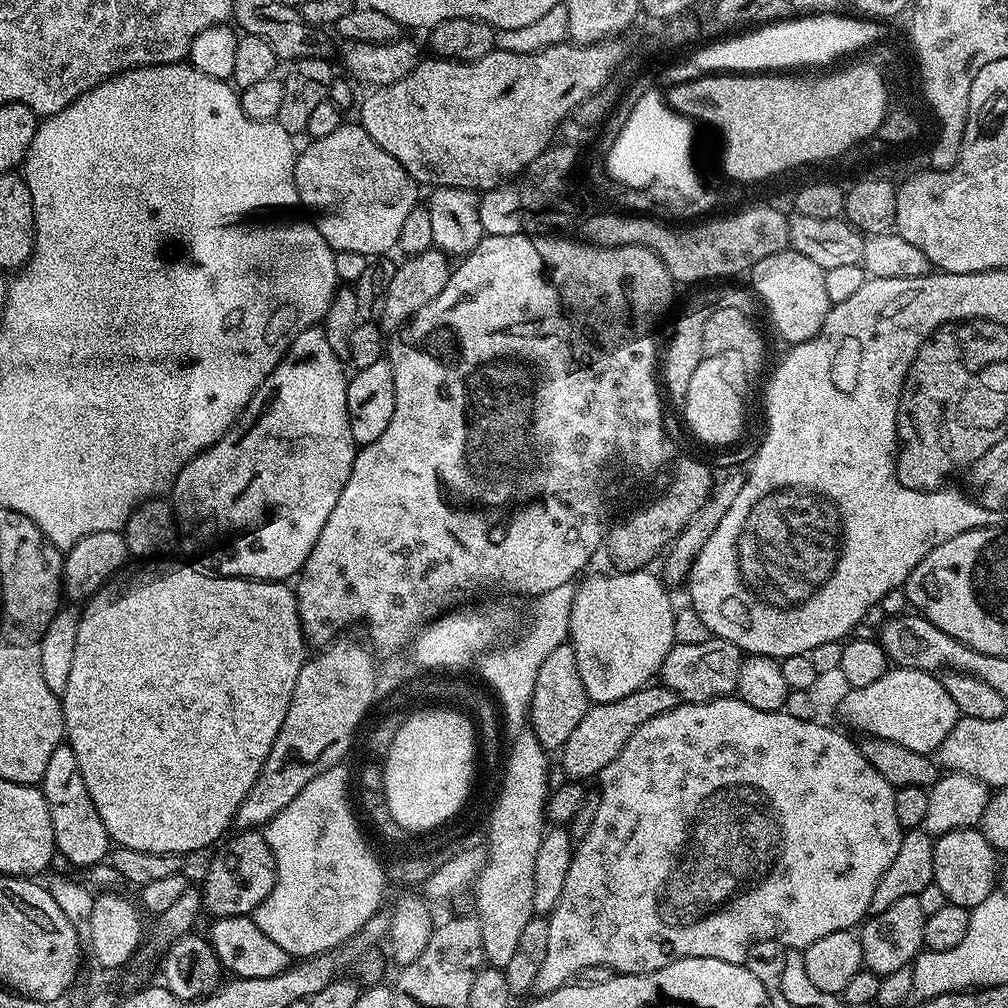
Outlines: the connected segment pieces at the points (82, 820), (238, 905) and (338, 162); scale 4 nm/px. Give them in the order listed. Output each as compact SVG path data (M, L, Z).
M61 742L50 754L50 763L42 781L42 791L46 806L50 806L50 822L54 822L54 842L56 851L65 856L76 868L87 870L96 864L105 863L110 852L110 837L94 802L86 782L82 782L82 770L78 770L78 758L66 742Z
M240 830L235 834L237 836L229 835L215 849L216 857L209 862L208 873L202 883L203 899L208 902L212 900L212 908L217 917L252 916L276 885L274 854L263 831Z
M341 122L326 138L307 143L296 157L294 182L303 211L332 251L350 250L369 258L393 251L405 219L418 206L418 185L410 173L356 122Z

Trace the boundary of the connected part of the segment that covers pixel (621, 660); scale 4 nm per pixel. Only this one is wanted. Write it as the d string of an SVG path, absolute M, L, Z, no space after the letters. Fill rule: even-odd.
M648 574L616 575L620 576L581 579L574 594L574 606L570 610L568 640L574 650L574 658L578 658L578 674L582 674L582 686L592 704L618 702L618 698L626 698L645 687L659 673L666 654L676 643L674 603L668 597L669 589L661 577L644 576Z

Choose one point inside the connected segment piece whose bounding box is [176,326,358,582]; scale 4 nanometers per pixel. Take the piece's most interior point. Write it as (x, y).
(262, 493)

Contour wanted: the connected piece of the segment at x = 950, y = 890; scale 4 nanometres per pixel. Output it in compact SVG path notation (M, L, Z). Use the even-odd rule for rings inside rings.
M979 827L950 830L934 840L934 878L932 882L942 890L945 901L969 910L977 908L998 888L997 849L986 842Z

